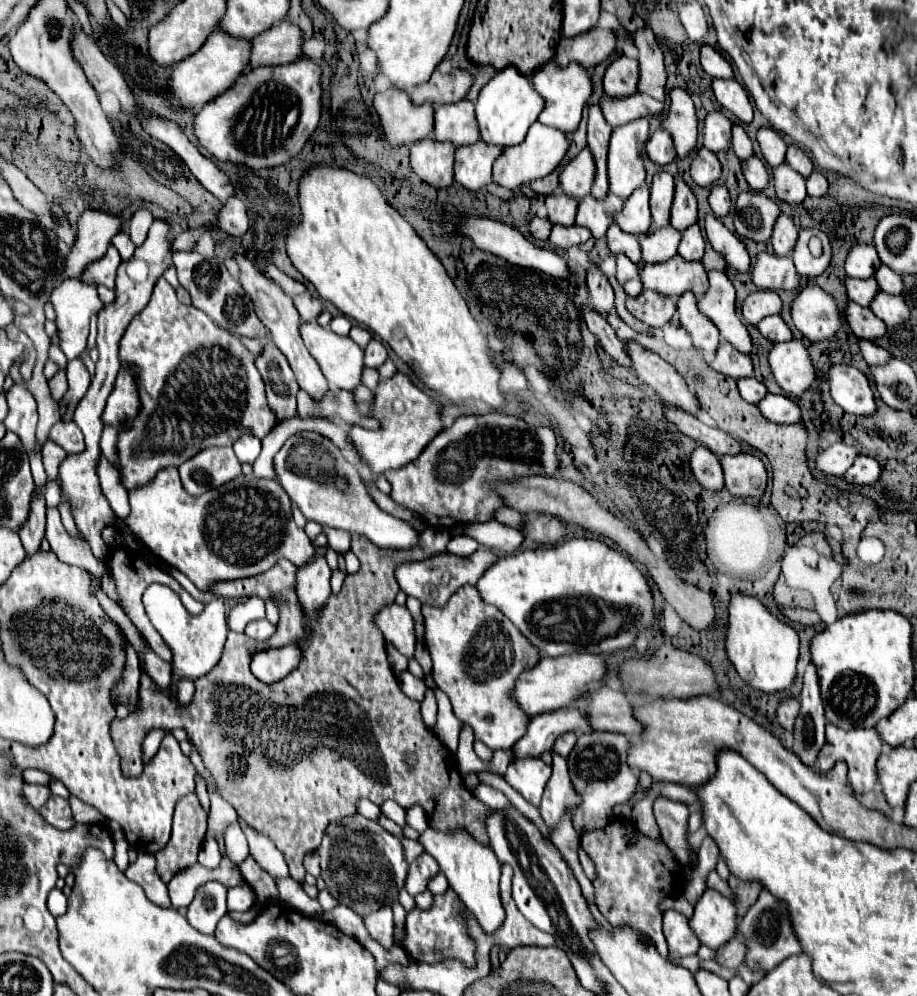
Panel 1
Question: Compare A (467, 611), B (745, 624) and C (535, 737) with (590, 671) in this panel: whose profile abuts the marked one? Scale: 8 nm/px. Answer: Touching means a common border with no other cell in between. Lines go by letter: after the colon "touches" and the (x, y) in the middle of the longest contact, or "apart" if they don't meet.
A: touches (510, 696)
B: apart
C: touches (542, 713)

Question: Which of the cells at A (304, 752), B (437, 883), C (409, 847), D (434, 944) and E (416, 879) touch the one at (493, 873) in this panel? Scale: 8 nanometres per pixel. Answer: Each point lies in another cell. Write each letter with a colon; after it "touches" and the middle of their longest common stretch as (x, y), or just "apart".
A: touches (460, 829)
B: touches (445, 877)
C: touches (421, 845)
D: touches (457, 896)
E: touches (434, 858)

